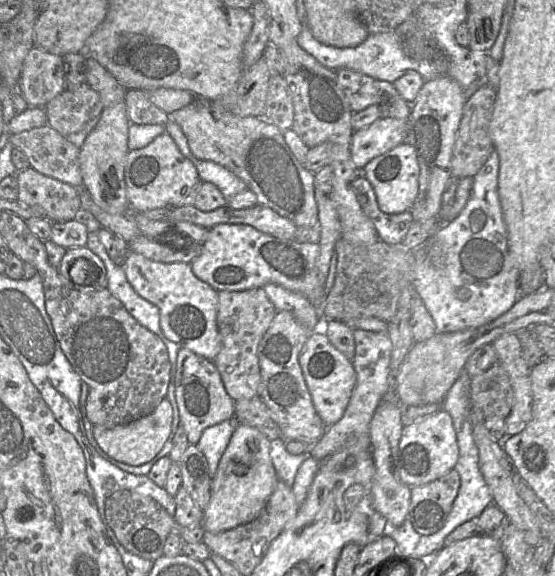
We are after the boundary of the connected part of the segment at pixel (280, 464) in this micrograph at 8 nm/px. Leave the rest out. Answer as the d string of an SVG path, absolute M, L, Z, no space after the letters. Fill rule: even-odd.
M279 438L270 441L270 457L278 480L292 487L300 465L311 455L308 452L299 455L290 454L286 450L286 440Z

